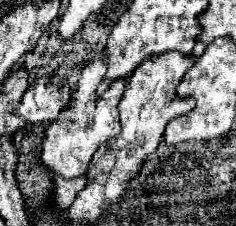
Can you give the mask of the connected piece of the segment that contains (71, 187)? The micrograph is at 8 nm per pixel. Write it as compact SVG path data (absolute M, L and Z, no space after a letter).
M55 177L55 199L53 199L53 205L57 209L67 209L75 195L87 185L87 179L85 177L77 177L77 179L57 179Z

